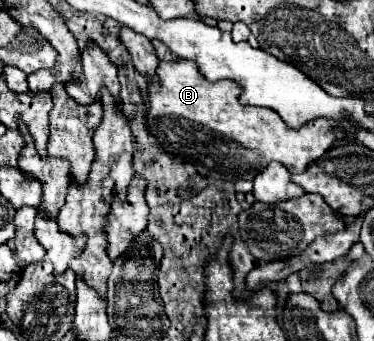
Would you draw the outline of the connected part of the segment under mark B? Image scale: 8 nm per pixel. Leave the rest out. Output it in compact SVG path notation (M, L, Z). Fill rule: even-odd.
M161 60L157 82L147 86L149 132L163 144L165 152L193 164L201 176L229 182L253 180L271 160L281 162L289 172L303 172L309 162L323 156L343 136L335 130L335 122L327 118L317 118L293 130L271 108L239 104L239 92L239 86L231 80L215 84L203 80L197 64L191 60Z

